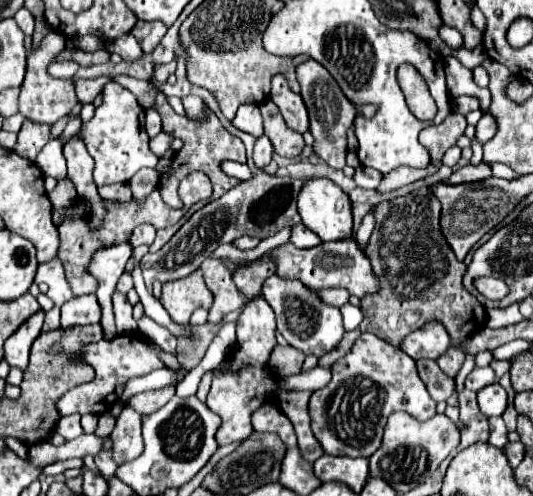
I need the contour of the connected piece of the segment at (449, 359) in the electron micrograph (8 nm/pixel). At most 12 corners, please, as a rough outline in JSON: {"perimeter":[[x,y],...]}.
{"perimeter":[[453,346],[436,362],[447,376],[455,378],[465,354]]}

